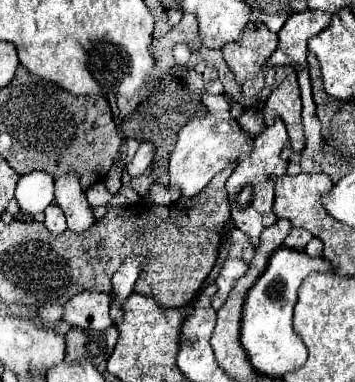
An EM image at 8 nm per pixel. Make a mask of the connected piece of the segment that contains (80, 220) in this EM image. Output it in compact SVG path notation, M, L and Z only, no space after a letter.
M76 176L56 178L56 204L64 210L68 220L68 230L80 234L96 224L94 210L90 208L86 194L80 188Z

